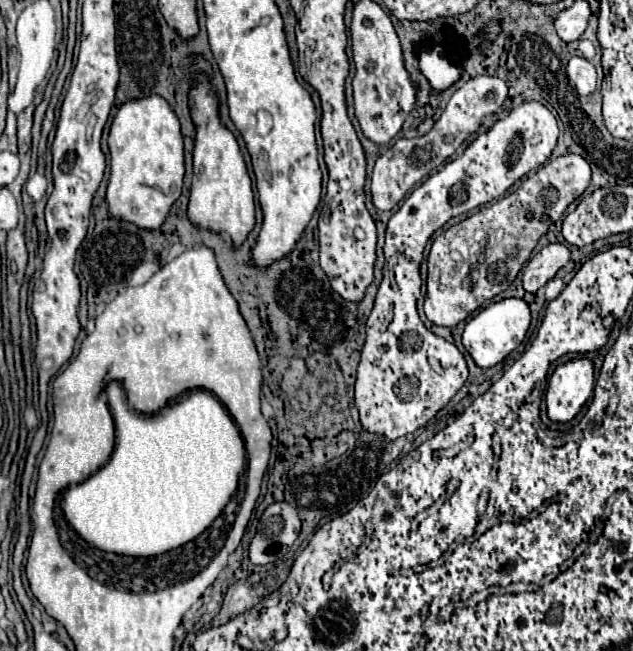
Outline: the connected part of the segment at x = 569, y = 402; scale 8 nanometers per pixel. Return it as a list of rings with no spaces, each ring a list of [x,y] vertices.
[[[581,358],[557,366],[549,378],[545,394],[549,420],[557,424],[571,422],[593,394],[593,384],[595,378],[591,360]]]

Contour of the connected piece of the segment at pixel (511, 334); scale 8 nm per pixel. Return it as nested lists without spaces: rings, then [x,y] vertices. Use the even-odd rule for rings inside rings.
[[[505,298],[501,302],[489,304],[467,322],[463,330],[463,346],[479,368],[493,368],[499,362],[503,362],[523,342],[529,324],[531,324],[531,312],[525,300]]]

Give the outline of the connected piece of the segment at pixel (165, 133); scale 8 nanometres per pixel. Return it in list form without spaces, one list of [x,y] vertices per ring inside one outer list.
[[[145,96],[127,100],[115,114],[109,128],[109,156],[111,156],[111,180],[107,186],[107,204],[109,214],[127,222],[137,224],[139,228],[157,230],[167,218],[169,208],[181,194],[183,186],[183,136],[179,130],[179,118],[169,106],[169,102],[161,96]]]

